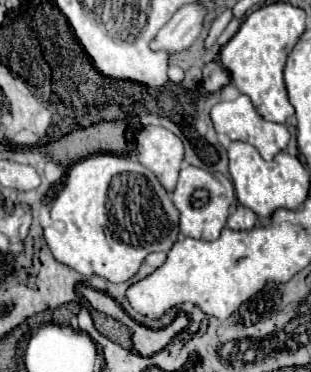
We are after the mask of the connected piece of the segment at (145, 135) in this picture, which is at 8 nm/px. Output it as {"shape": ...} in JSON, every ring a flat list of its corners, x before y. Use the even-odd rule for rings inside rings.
{"shape":[[151,124,137,134,137,152,139,162,157,176,167,192,171,192,183,162,183,142,171,130]]}

